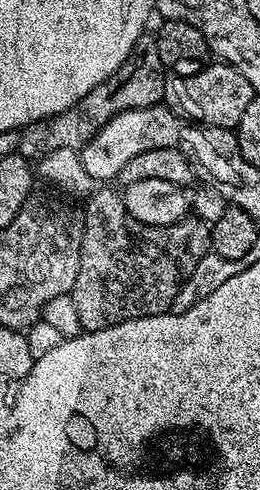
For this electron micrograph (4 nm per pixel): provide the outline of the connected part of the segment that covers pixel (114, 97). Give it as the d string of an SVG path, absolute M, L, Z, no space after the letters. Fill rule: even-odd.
M145 34L136 42L129 58L125 58L125 62L121 62L121 66L117 66L117 70L109 74L105 82L93 86L93 90L89 90L85 98L81 98L61 114L27 124L21 130L18 155L29 161L38 162L45 158L45 154L53 154L55 150L81 150L117 114L125 110L141 110L162 105L168 83L169 73L163 67L161 54L157 54L155 37Z

